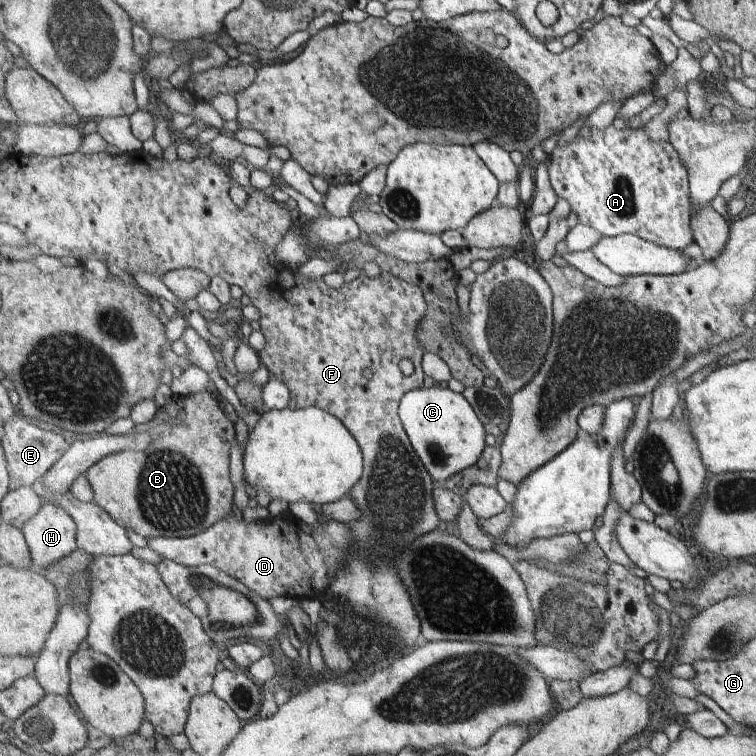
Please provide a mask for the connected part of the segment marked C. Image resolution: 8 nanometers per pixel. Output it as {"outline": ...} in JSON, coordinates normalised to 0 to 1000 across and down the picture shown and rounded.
{"outline":[[[577,507],[571,513],[550,515],[541,519],[529,533],[529,550],[540,573],[545,590],[567,622],[573,635],[594,635],[622,618],[628,618],[636,601],[642,597],[642,563],[626,537],[615,528],[612,520],[597,508]]]}

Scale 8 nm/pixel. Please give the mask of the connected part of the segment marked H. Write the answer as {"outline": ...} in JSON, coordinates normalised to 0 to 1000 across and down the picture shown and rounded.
{"outline":[[[60,665],[54,677],[29,700],[36,712],[45,750],[60,755],[71,743],[103,726],[103,696],[86,672]]]}

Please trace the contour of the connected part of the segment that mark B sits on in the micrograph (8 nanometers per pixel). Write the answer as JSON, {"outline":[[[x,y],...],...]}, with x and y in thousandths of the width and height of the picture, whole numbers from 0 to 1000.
{"outline":[[[276,519],[250,524],[228,522],[224,532],[210,540],[201,558],[181,562],[179,570],[200,571],[208,579],[189,598],[163,595],[136,606],[114,627],[123,646],[124,664],[155,693],[168,702],[179,701],[189,712],[202,714],[210,710],[250,710],[266,706],[290,688],[311,681],[308,653],[312,644],[306,632],[311,563],[298,550],[288,525],[282,526]]]}

